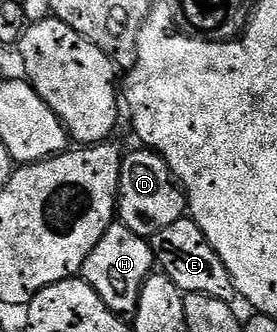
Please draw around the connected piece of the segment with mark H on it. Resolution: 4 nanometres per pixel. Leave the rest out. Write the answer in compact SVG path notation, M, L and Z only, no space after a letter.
M117 220L107 228L107 232L103 232L103 240L95 244L91 256L87 256L80 277L97 293L99 300L103 300L107 308L111 308L111 312L132 316L137 313L143 284L154 270L155 259L150 239L131 232L131 228Z

